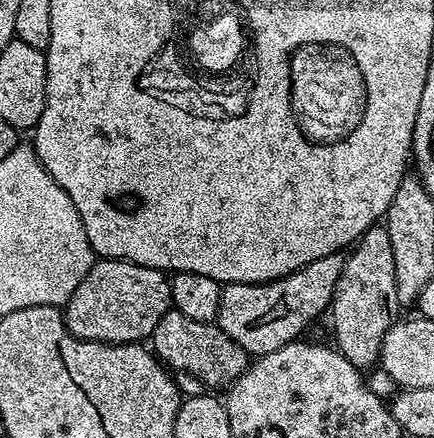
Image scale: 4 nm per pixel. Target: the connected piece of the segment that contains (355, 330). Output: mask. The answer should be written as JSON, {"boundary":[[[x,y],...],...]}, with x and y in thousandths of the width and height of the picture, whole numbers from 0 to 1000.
{"boundary":[[[889,516],[855,518],[827,543],[825,555],[806,566],[804,580],[790,594],[786,632],[776,632],[776,651],[758,703],[763,756],[772,763],[767,783],[816,838],[855,842],[873,829],[873,799],[882,785],[887,760],[896,760],[896,751],[915,735],[917,719],[910,717],[924,708],[924,694],[915,678],[910,616],[906,614],[906,557],[896,550]]]}

